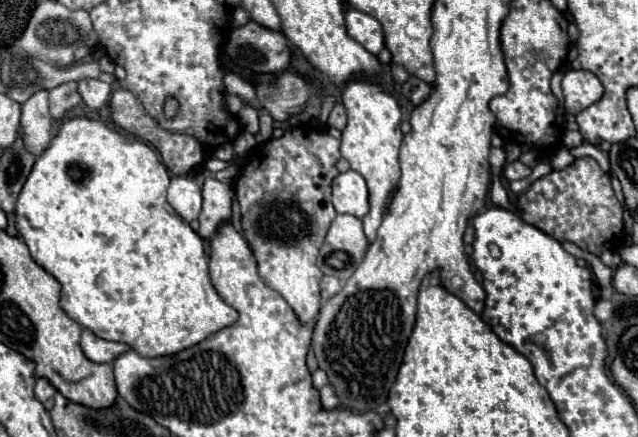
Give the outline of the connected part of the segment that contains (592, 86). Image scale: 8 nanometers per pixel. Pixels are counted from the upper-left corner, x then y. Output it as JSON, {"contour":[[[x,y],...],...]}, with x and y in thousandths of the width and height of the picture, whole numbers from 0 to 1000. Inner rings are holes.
{"contour":[[[920,160],[886,165],[879,197],[886,215],[886,252],[892,261],[908,261],[945,220],[945,192],[929,165]]]}

